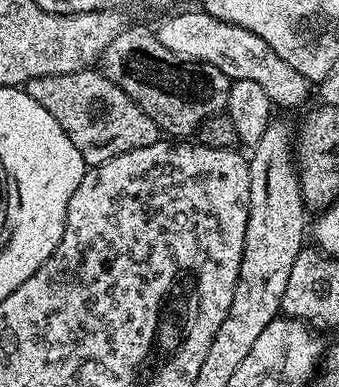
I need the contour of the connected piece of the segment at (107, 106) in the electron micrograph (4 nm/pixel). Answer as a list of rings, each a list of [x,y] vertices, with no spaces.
[[[99,70],[29,80],[26,91],[74,142],[85,165],[101,164],[118,154],[161,143],[160,127]]]

